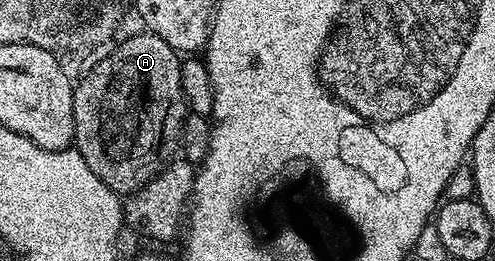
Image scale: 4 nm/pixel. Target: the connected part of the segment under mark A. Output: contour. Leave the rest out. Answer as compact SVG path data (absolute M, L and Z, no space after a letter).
M139 30L139 33L136 36L131 36L128 40L123 40L114 45L114 48L111 53L107 54L105 58L101 58L100 61L94 62L90 65L91 69L88 70L87 73L84 74L80 80L77 80L77 83L74 85L75 93L73 94L73 122L75 123L75 139L73 141L74 147L81 154L81 158L85 158L85 162L89 162L89 170L93 170L93 174L97 174L97 178L101 178L101 182L105 182L105 186L109 186L117 193L120 194L130 194L135 192L141 186L145 186L150 180L151 177L156 175L157 167L155 168L155 163L158 162L159 156L155 151L159 148L159 143L163 140L163 127L167 124L167 115L170 114L171 108L175 112L184 111L185 105L183 102L183 90L181 88L181 66L183 65L183 60L181 59L180 53L177 53L173 50L173 46L169 46L169 42L165 42L161 38L157 38L153 35L152 32L148 32L146 30Z

